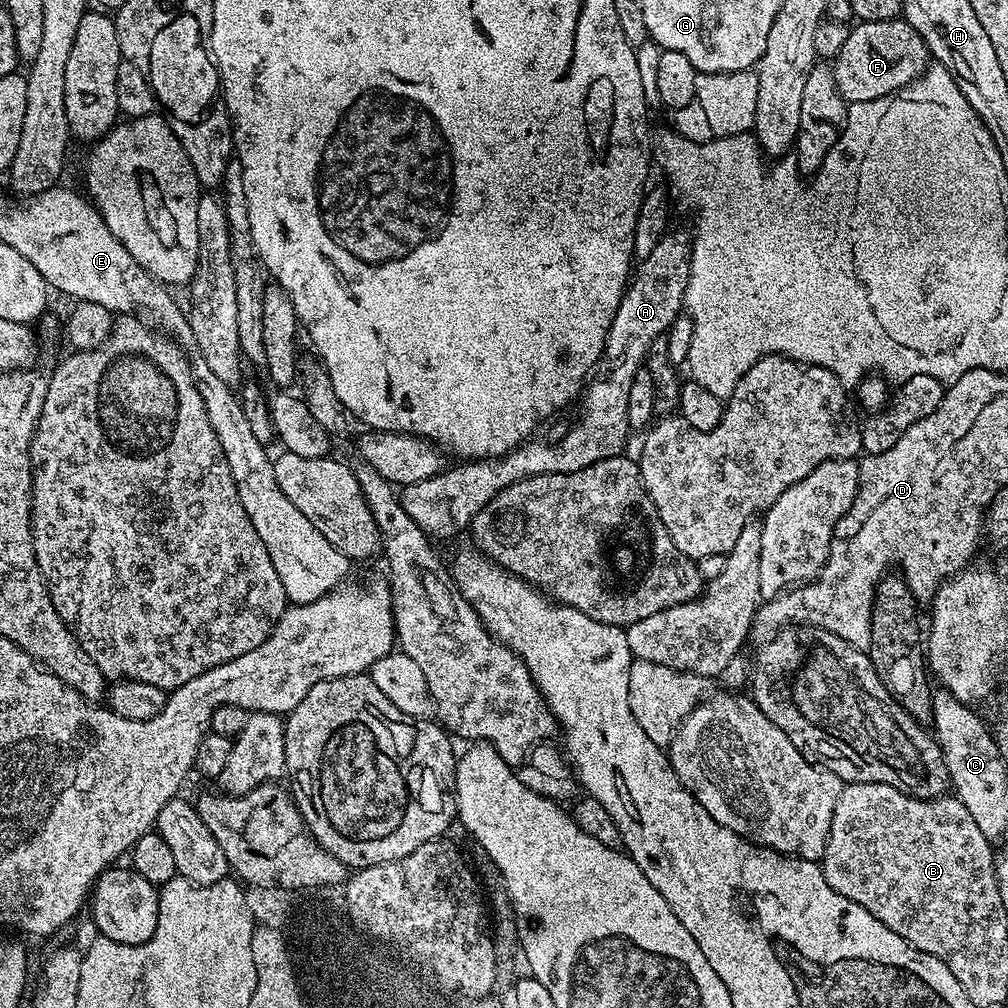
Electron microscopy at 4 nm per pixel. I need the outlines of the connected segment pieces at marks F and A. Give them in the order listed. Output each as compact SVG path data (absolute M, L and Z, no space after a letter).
M902 18L866 21L850 27L849 37L831 61L834 82L849 104L870 102L905 88L928 69L930 53L926 42Z
M665 234L664 237L650 250L650 255L639 261L634 273L624 290L624 297L614 314L614 322L610 322L610 330L606 334L602 369L604 373L596 381L589 383L582 393L584 417L577 422L555 445L537 438L525 441L514 451L505 456L492 457L491 460L467 461L452 468L447 467L443 473L432 479L423 479L422 482L405 484L399 491L400 505L404 512L414 519L418 527L431 539L446 540L457 534L456 525L467 529L473 517L477 516L502 490L518 481L532 476L541 476L544 473L574 473L594 465L606 458L623 455L630 429L626 418L626 409L630 398L630 385L634 383L634 374L645 367L646 357L651 350L651 344L659 336L667 333L668 327L681 315L684 308L684 294L688 281L688 261L690 259L690 244L680 236Z

